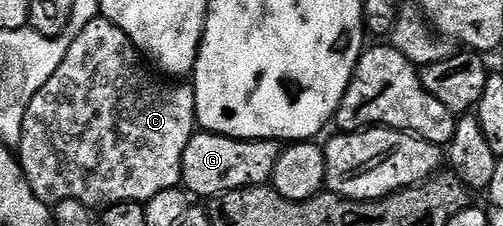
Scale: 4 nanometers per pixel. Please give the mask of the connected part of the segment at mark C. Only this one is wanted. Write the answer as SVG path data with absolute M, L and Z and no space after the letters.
M99 17L95 21L91 21L87 25L87 29L83 29L83 33L73 36L73 44L71 49L67 49L67 57L63 57L63 65L59 65L59 69L55 69L52 77L33 94L33 99L27 105L25 120L22 123L19 162L22 171L25 172L25 179L31 185L31 189L36 193L38 199L50 205L64 199L78 199L94 209L104 209L113 203L122 203L123 201L146 204L151 197L155 197L155 193L163 193L163 189L171 189L182 182L183 153L193 140L197 117L193 88L189 85L157 87L152 73L144 71L137 64L137 59L139 60L137 47L127 37L127 33L123 33L123 29L116 27L110 19Z

